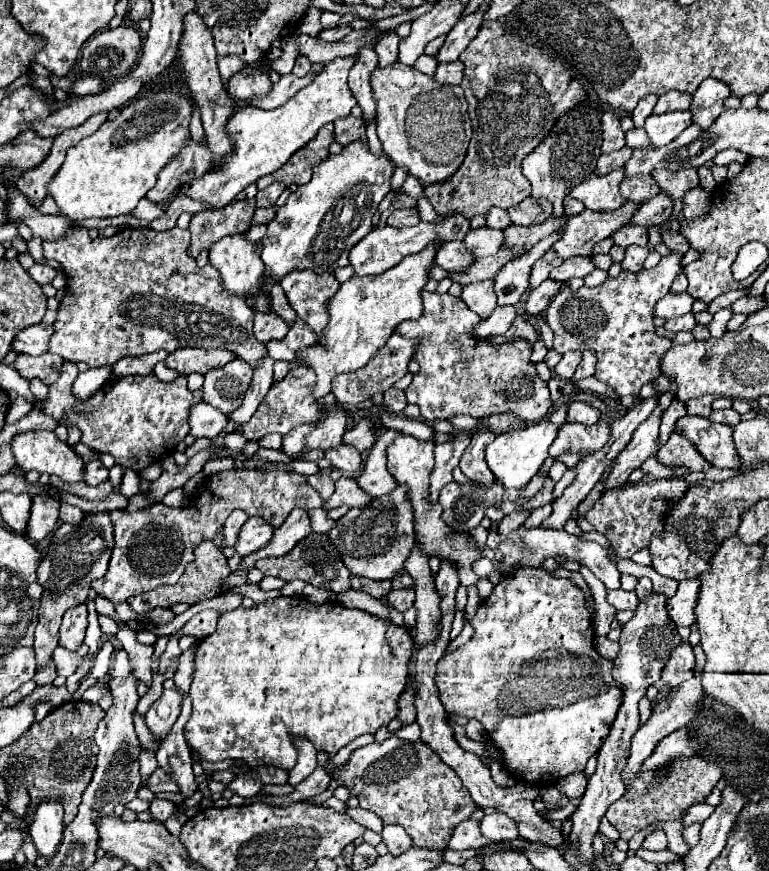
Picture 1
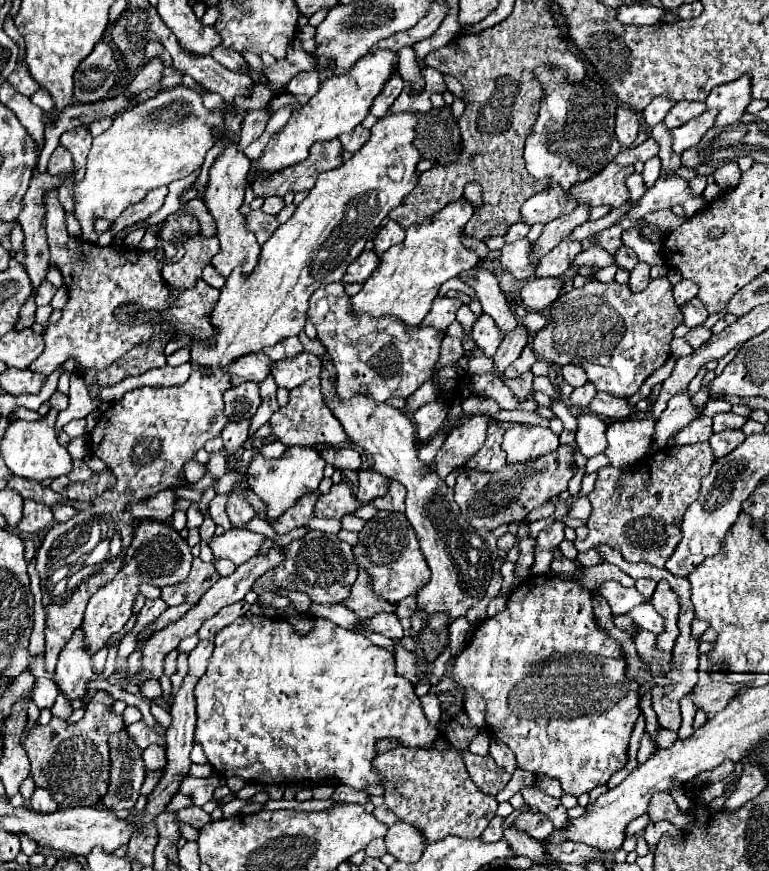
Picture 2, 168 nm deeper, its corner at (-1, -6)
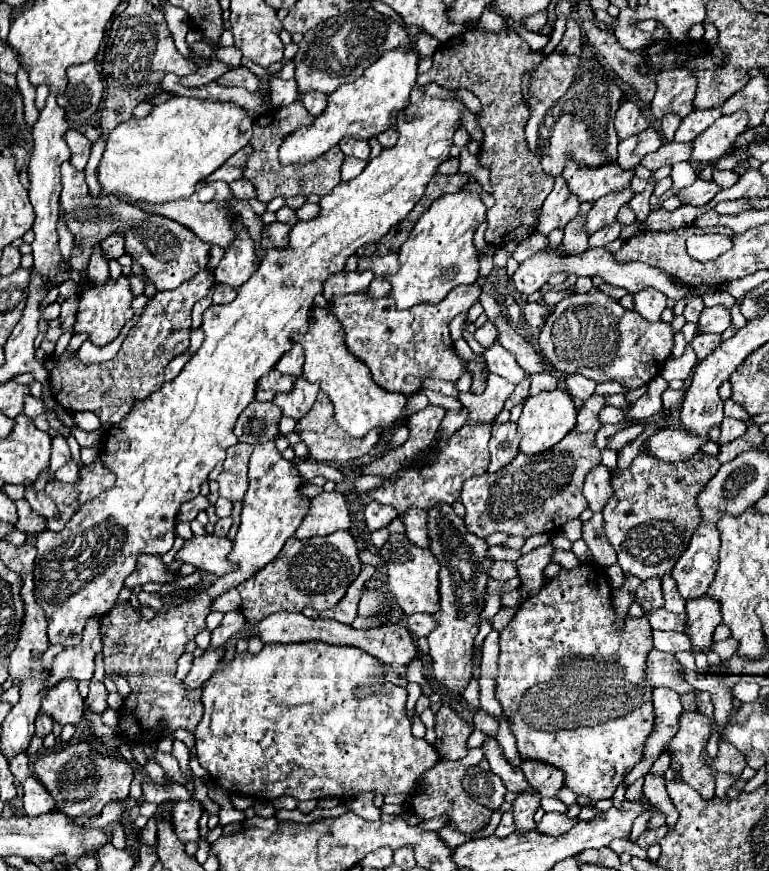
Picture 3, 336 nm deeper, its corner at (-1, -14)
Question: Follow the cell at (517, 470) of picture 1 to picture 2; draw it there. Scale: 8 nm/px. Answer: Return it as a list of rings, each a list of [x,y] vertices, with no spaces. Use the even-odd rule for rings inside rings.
[[[514,426],[506,430],[502,450],[506,452],[506,464],[526,464],[538,460],[560,446],[558,434],[540,426]]]

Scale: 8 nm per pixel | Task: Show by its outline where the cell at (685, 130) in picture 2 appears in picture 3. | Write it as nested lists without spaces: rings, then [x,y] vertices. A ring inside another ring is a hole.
[[[746,110],[718,118],[708,130],[704,130],[704,134],[700,134],[700,138],[696,138],[692,160],[716,162],[718,158],[734,150],[736,138],[744,134],[746,128],[748,128]]]

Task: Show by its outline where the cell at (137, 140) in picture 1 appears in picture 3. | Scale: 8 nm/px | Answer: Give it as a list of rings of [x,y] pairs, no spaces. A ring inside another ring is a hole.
[[[178,98],[154,106],[146,118],[118,124],[98,166],[102,196],[140,198],[150,204],[190,198],[194,186],[218,170],[252,138],[252,120],[246,110],[220,100]]]

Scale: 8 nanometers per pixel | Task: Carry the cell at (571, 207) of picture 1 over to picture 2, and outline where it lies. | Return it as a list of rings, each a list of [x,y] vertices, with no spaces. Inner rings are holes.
[[[552,186],[552,190],[542,190],[538,194],[534,194],[532,198],[528,198],[522,208],[520,208],[520,216],[522,216],[522,222],[526,224],[548,224],[563,214],[571,213],[577,206],[575,201],[568,200],[572,198],[572,194],[560,190],[560,186]]]

